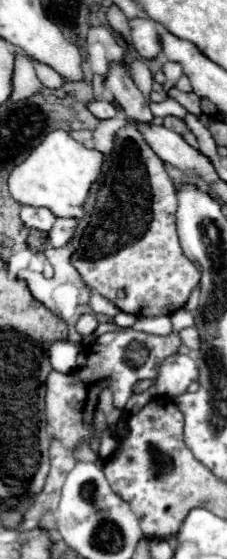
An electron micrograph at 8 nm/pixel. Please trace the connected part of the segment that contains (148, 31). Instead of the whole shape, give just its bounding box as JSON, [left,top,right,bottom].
[130,17,160,59]

